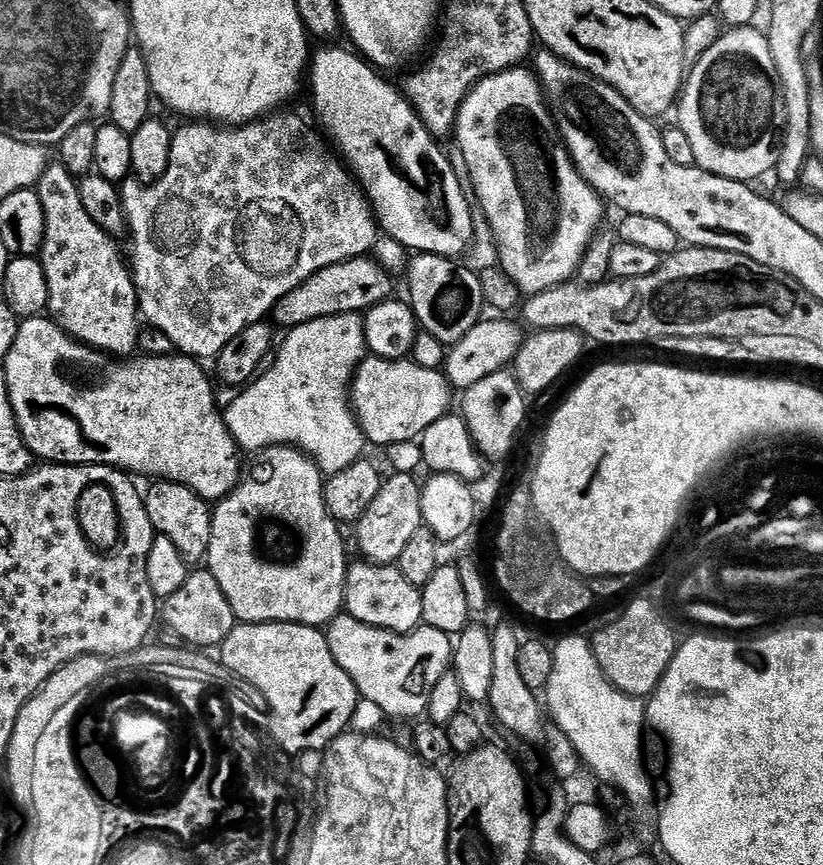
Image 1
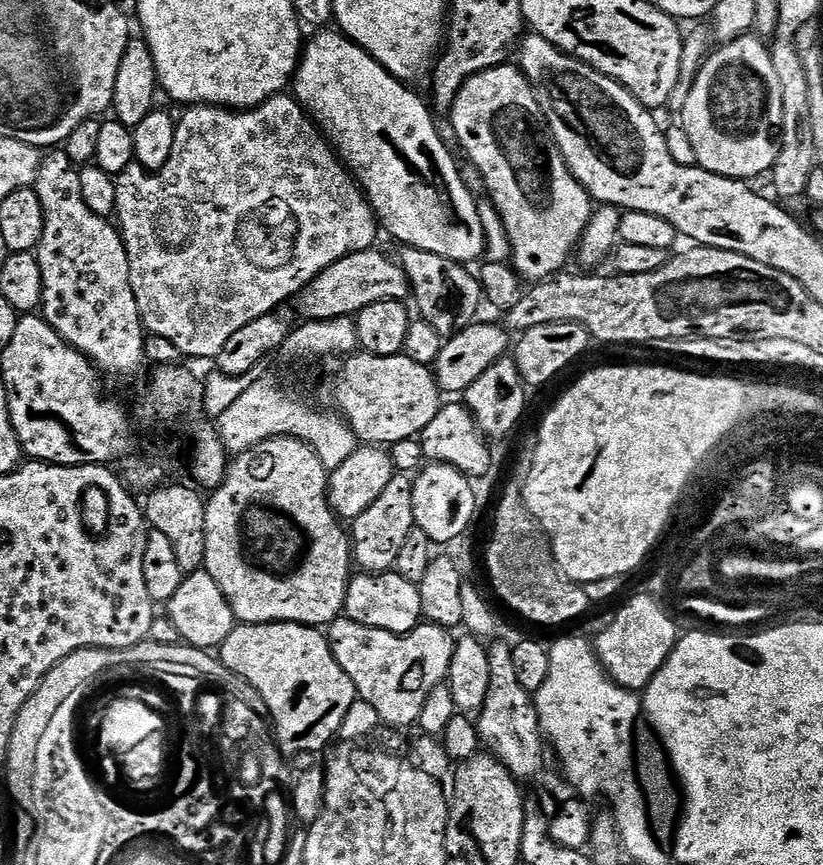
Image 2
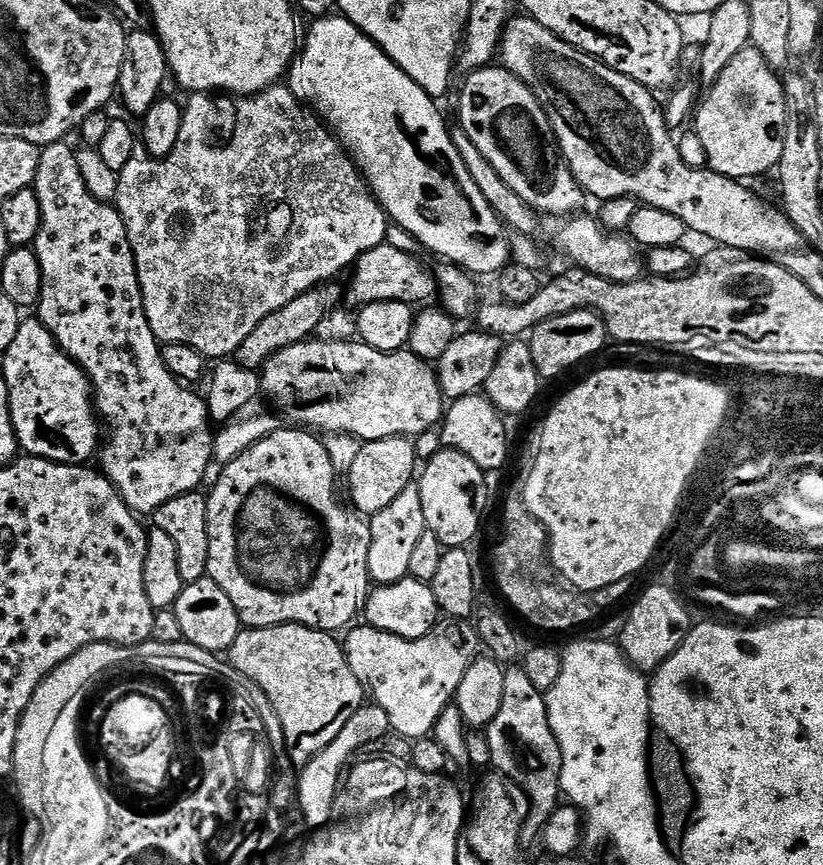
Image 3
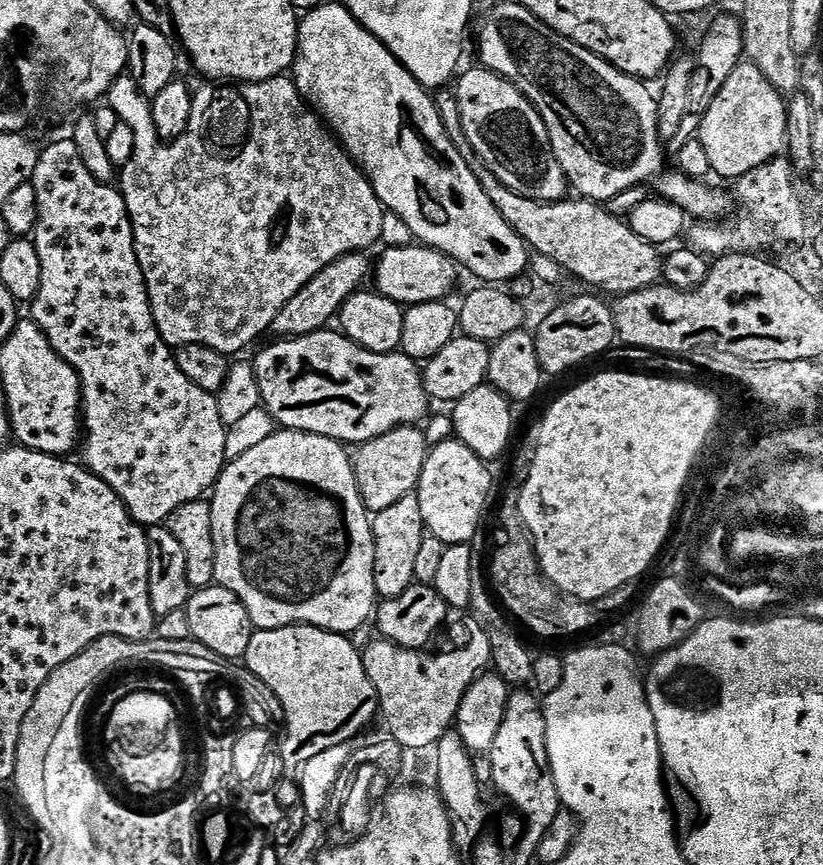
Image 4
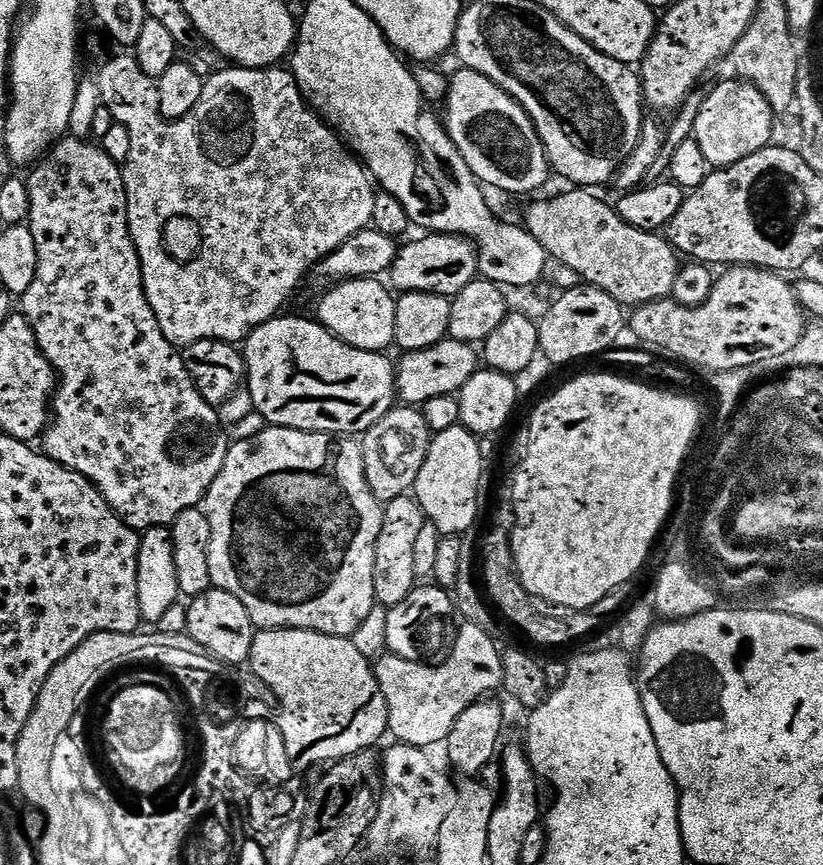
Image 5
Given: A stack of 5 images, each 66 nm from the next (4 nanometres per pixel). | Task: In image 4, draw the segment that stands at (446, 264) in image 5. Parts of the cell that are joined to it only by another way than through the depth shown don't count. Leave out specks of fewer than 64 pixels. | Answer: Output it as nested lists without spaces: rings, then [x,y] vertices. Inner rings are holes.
[[[419,242],[398,245],[396,248],[385,247],[382,252],[384,253],[374,260],[374,288],[381,296],[390,298],[398,305],[411,306],[431,300],[443,301],[448,298],[444,296],[451,294],[452,287],[456,284],[458,265],[445,252]]]

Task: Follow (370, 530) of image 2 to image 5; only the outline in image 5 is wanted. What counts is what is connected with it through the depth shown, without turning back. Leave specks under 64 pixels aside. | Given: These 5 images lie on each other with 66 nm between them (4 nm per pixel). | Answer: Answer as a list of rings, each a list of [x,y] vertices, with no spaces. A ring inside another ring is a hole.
[[[408,494],[385,503],[383,509],[382,534],[378,534],[376,547],[374,590],[377,605],[389,609],[398,606],[398,602],[402,602],[402,598],[406,598],[417,587],[416,547],[418,538],[424,533],[426,517],[418,500]]]

